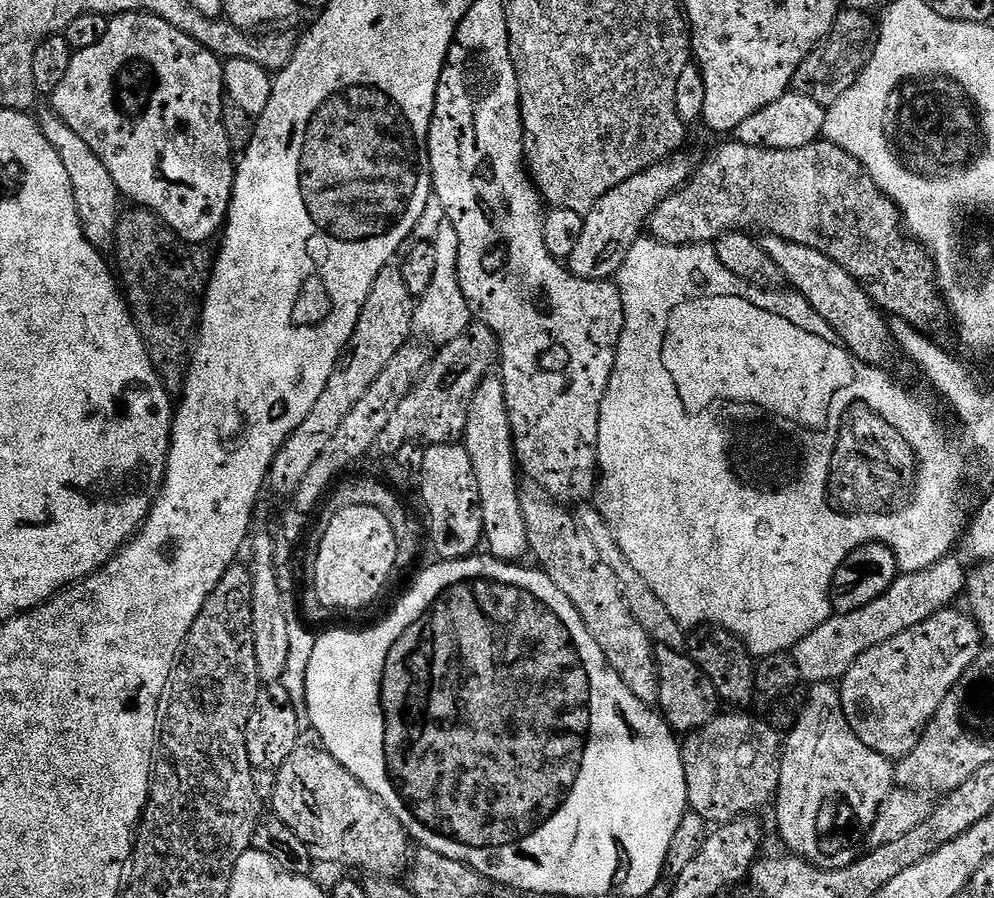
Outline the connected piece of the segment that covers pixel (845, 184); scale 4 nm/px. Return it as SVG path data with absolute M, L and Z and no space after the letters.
M823 138L817 140L815 144L802 146L798 150L770 150L769 148L746 146L739 142L731 143L718 145L716 153L701 168L699 165L693 171L691 180L683 188L677 190L670 199L662 202L662 206L658 206L658 210L654 210L654 214L648 220L646 228L655 239L661 240L664 244L703 244L715 241L723 236L725 232L740 230L745 226L749 229L765 228L763 230L765 233L781 236L783 240L789 240L790 242L805 244L822 254L826 254L834 262L838 262L838 266L845 268L868 291L869 298L875 302L877 308L883 310L889 317L894 316L892 318L897 321L904 321L925 334L931 333L931 328L939 326L940 319L946 316L946 307L941 297L941 289L938 287L936 270L931 256L915 240L906 235L905 229L902 227L900 211L896 209L896 203L873 182L870 173L853 156L846 154L846 150L842 150L837 144L832 144L829 140Z

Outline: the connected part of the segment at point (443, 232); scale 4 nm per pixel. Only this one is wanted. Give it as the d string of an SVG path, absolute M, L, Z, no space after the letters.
M448 219L441 222L441 228L435 236L434 243L436 253L434 254L434 282L430 282L430 290L419 297L416 313L412 319L412 330L417 337L428 340L440 340L447 342L458 338L473 323L474 317L466 298L462 294L460 275L458 274L458 246L460 245L460 232L454 230L454 226Z

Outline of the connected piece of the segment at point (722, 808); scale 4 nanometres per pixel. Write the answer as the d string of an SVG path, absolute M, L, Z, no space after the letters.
M744 710L725 711L697 732L687 733L683 741L688 806L691 811L701 815L709 825L729 824L740 816L759 813L759 808L764 808L767 804L769 807L775 801L780 785L780 763L784 757L782 736L767 719L759 720L756 716L747 716L748 714Z

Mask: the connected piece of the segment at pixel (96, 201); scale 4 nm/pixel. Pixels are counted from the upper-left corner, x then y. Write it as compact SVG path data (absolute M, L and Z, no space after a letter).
M51 107L42 108L39 109L41 112L40 116L38 115L38 123L46 142L50 142L50 146L54 146L54 150L58 153L58 158L62 158L62 166L66 166L66 174L70 174L76 213L84 236L95 248L111 249L116 243L116 223L120 220L122 211L121 195L116 188L114 178L110 170L106 170L102 158L98 158L98 154L94 154L94 150L90 150L90 146L86 146L86 142L82 142L82 138L78 138L78 134L74 134L74 130L66 126L66 122L62 122L59 114L53 112Z

